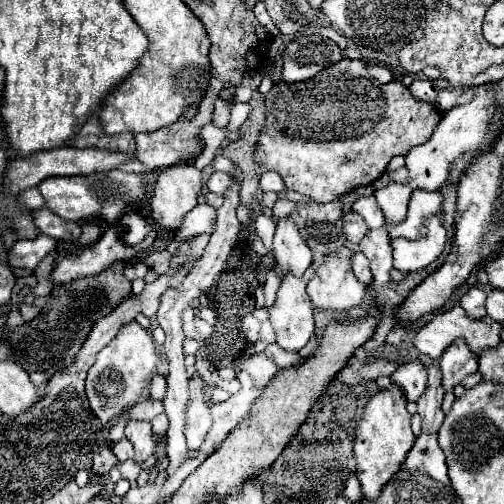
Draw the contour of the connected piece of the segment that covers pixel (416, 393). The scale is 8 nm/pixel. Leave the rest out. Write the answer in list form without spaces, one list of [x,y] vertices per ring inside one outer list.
[[[411,361],[407,365],[401,365],[391,375],[391,381],[401,385],[407,401],[417,401],[427,387],[427,367],[419,361]]]

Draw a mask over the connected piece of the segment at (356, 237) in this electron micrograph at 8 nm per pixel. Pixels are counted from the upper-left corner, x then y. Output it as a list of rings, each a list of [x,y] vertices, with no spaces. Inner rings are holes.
[[[347,211],[347,213],[343,215],[343,233],[345,233],[345,239],[347,239],[351,245],[357,245],[357,243],[365,237],[367,231],[369,231],[369,229],[367,229],[367,225],[365,225],[365,221],[363,221],[363,217],[361,217],[359,213]]]

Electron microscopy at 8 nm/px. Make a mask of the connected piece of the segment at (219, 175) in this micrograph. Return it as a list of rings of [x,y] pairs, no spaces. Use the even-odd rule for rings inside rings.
[[[215,171],[209,177],[209,181],[207,181],[207,189],[213,191],[213,193],[217,193],[217,195],[223,195],[227,187],[229,187],[229,175],[223,173],[223,171]]]

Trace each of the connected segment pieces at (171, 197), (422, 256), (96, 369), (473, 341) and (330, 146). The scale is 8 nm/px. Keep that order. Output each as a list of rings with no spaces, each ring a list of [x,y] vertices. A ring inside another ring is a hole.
[[[191,163],[163,169],[153,191],[151,217],[165,229],[177,229],[185,213],[197,205],[201,187],[201,171]]]
[[[433,215],[431,225],[425,225],[423,233],[419,239],[409,241],[409,239],[393,239],[393,257],[395,263],[393,267],[405,273],[417,271],[421,267],[427,267],[433,263],[445,247],[445,225],[443,225],[443,215]]]
[[[129,321],[119,329],[119,335],[97,355],[97,361],[87,373],[87,399],[91,409],[107,425],[113,417],[129,411],[133,405],[140,401],[145,383],[151,379],[157,367],[157,345],[153,335],[143,329],[137,321]]]
[[[453,305],[449,311],[437,313],[429,323],[425,323],[425,325],[419,329],[419,333],[415,335],[413,343],[415,343],[415,347],[417,347],[421,353],[429,355],[431,359],[439,359],[441,353],[443,353],[455,339],[461,337],[461,339],[465,339],[465,341],[469,343],[469,347],[471,347],[471,351],[473,351],[475,355],[481,355],[483,349],[487,349],[487,347],[497,347],[497,345],[501,343],[499,333],[501,333],[501,325],[499,325],[499,323],[493,323],[493,319],[489,319],[489,317],[469,319],[469,317],[465,315],[465,309],[463,309],[463,307]]]
[[[345,57],[325,71],[319,71],[313,79],[301,83],[279,81],[273,85],[265,97],[265,123],[259,131],[255,159],[267,171],[279,173],[289,189],[319,203],[329,203],[355,187],[371,185],[385,173],[387,163],[395,155],[407,155],[415,145],[423,145],[439,121],[439,111],[415,99],[399,81],[383,85],[367,73],[363,61]]]

